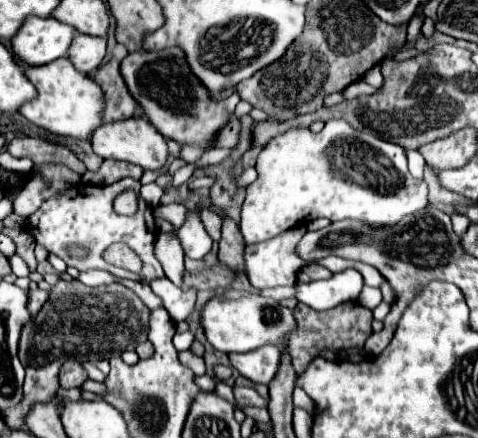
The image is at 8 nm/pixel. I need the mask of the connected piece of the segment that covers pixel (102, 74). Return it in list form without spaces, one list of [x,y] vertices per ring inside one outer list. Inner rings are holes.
[[[111,59],[103,67],[99,67],[95,73],[89,73],[91,79],[103,87],[103,97],[105,97],[105,107],[103,107],[103,121],[121,121],[137,115],[137,103],[129,95],[127,85],[119,73],[119,61]]]

